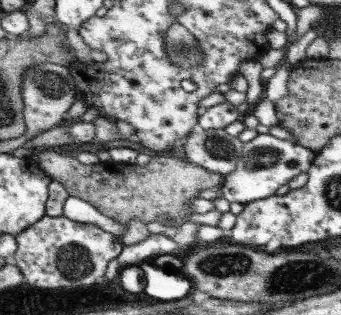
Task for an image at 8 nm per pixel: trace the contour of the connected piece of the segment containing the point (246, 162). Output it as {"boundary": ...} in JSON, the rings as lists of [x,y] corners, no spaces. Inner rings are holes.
{"boundary":[[[269,132],[257,133],[252,140],[242,144],[241,156],[238,157],[237,164],[223,177],[219,185],[221,196],[229,203],[242,205],[268,197],[289,179],[307,171],[314,156],[315,151],[278,139],[271,136]]]}

